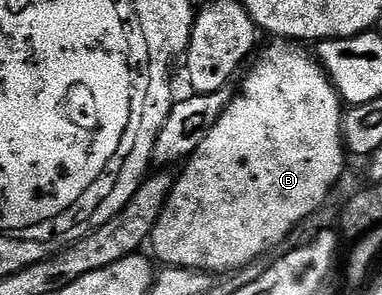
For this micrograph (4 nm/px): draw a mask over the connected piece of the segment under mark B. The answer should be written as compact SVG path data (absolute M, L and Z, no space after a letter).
M274 39L269 43L271 45L262 54L259 52L253 58L253 61L255 60L254 66L252 66L252 61L249 66L249 69L251 68L250 74L242 81L242 90L239 88L235 92L234 98L230 100L224 111L224 115L220 115L220 119L216 119L212 131L208 131L208 135L204 135L200 147L196 147L196 151L191 153L185 164L181 166L181 169L183 168L182 174L180 172L177 174L174 189L170 192L168 203L164 207L152 234L152 246L154 245L155 253L153 256L159 262L162 260L163 266L175 265L185 269L200 269L211 275L219 275L218 273L226 273L229 269L238 269L241 265L256 260L261 253L266 253L273 245L280 244L305 217L312 216L325 203L326 196L333 191L334 184L341 179L342 172L346 169L348 150L346 142L342 140L344 102L338 96L338 91L330 82L326 72L319 65L317 56L312 55L311 50L310 53L306 50L309 48L289 39Z

